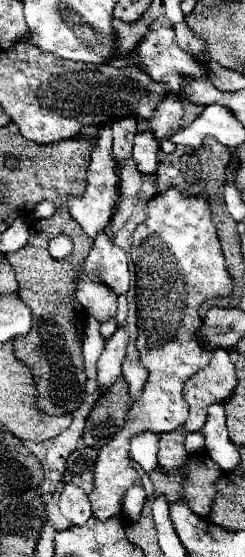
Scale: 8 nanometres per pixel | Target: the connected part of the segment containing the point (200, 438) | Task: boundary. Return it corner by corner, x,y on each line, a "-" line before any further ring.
188,433
186,439
189,439
189,448
186,448
188,453
193,454
204,447
205,438
202,433

